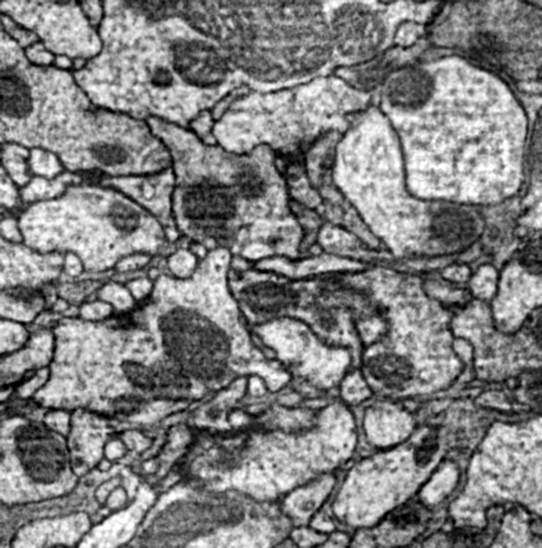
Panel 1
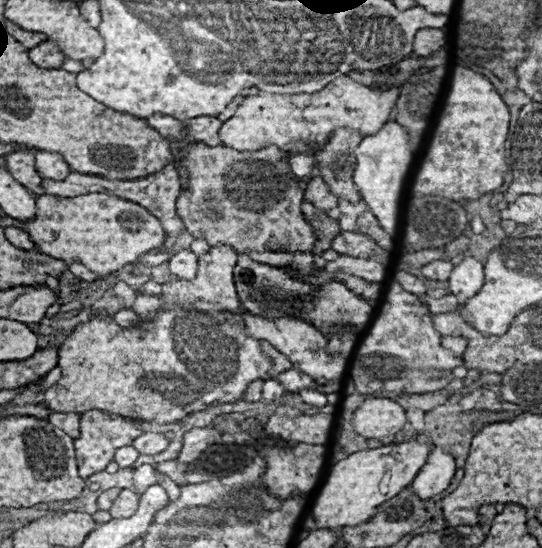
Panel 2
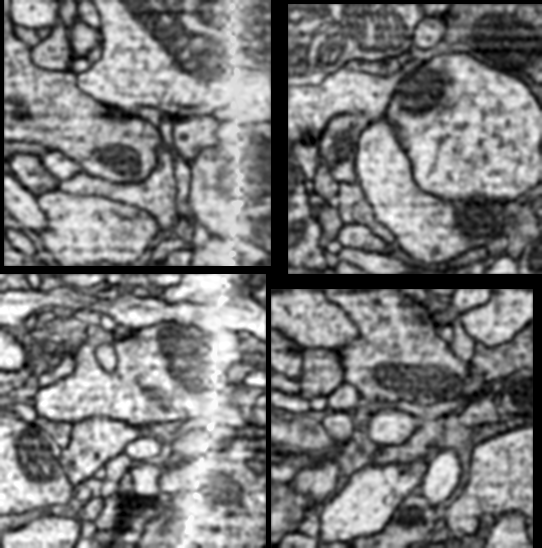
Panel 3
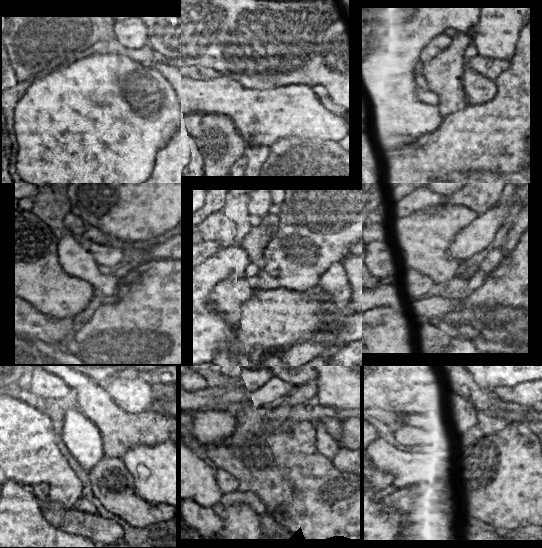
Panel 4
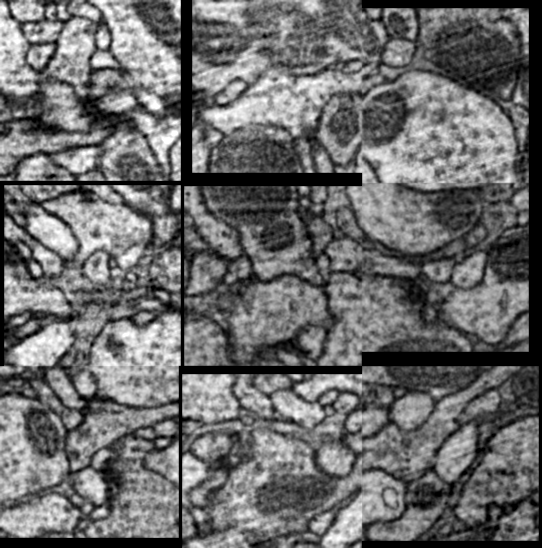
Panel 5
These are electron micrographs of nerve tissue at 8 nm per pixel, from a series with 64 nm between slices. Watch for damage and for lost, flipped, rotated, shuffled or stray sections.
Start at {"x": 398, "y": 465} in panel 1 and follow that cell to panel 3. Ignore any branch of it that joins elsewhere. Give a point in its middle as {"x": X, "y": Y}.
{"x": 366, "y": 507}

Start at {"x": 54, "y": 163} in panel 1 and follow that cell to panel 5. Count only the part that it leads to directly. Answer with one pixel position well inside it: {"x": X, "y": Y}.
{"x": 80, "y": 160}

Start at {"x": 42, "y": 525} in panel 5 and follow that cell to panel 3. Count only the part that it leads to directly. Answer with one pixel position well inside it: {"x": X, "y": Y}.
{"x": 48, "y": 535}

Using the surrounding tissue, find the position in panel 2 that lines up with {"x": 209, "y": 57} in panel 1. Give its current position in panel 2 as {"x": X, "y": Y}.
{"x": 218, "y": 60}

